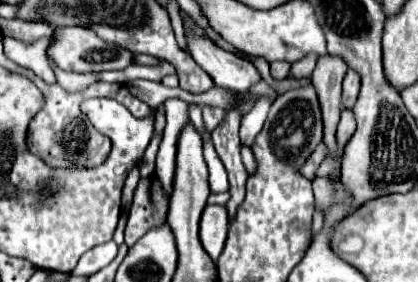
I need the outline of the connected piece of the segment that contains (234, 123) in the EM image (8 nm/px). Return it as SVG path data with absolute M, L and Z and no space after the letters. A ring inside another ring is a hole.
M231 111L231 113L227 113L225 121L211 135L215 151L229 173L229 195L231 197L225 203L229 219L235 217L235 209L239 209L239 205L243 203L245 181L249 177L243 163L241 163L241 155L239 155L239 145L241 145L239 121L241 121L241 115L237 111Z

